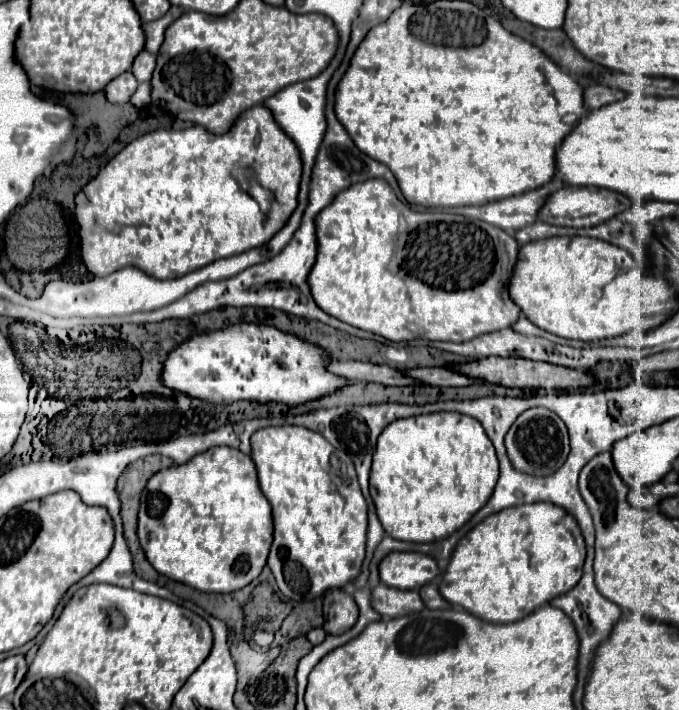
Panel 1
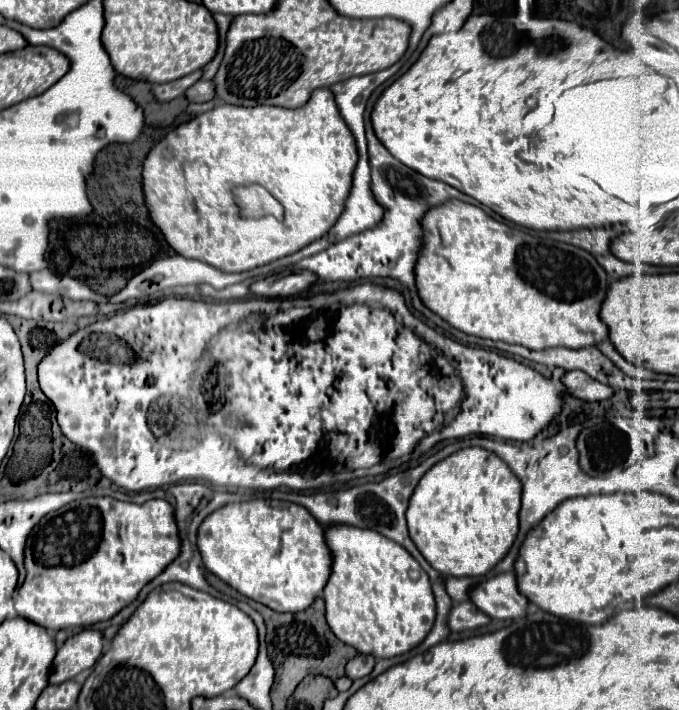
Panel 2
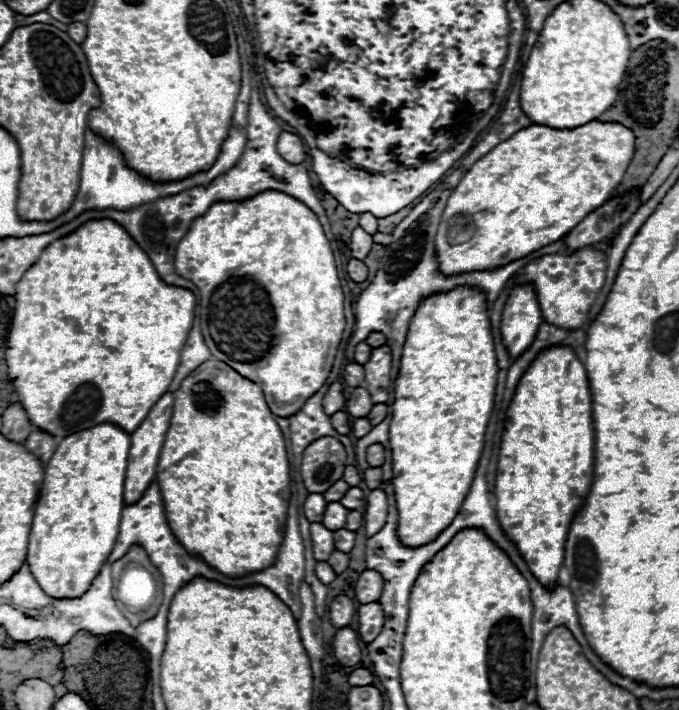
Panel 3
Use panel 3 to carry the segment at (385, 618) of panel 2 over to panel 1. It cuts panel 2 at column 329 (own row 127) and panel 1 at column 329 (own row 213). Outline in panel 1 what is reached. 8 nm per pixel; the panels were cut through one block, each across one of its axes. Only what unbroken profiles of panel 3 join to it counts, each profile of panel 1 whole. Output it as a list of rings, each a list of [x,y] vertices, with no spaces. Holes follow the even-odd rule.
[[[300,426],[264,428],[252,436],[252,460],[258,470],[258,480],[264,496],[272,504],[274,516],[274,542],[268,558],[268,566],[276,578],[280,592],[294,602],[302,600],[300,568],[308,574],[310,588],[308,600],[322,598],[330,588],[344,590],[360,574],[366,556],[366,530],[368,530],[368,504],[362,496],[354,466],[346,462],[346,476],[332,468],[332,456],[336,448],[316,432],[308,432]]]

